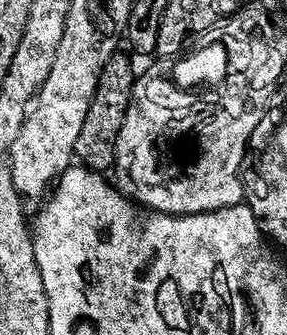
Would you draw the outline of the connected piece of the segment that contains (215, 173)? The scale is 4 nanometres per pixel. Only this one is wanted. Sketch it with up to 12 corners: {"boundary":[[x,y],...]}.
{"boundary":[[134,81],[114,143],[143,209],[243,203],[236,114]]}

